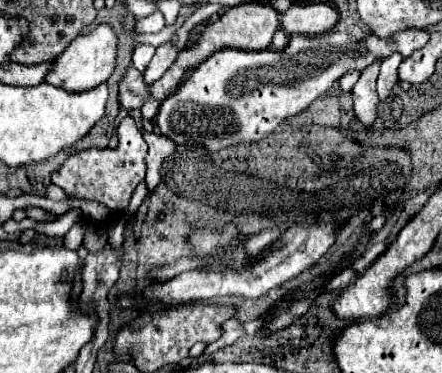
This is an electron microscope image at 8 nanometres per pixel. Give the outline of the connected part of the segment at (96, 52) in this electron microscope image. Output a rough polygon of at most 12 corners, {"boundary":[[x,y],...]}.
{"boundary":[[109,25],[75,37],[45,81],[83,93],[111,77],[117,37]]}

